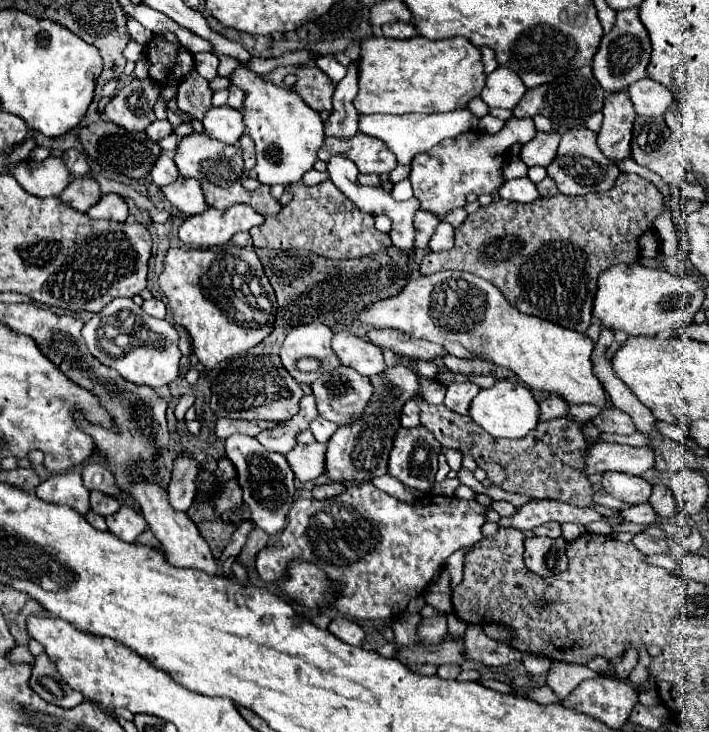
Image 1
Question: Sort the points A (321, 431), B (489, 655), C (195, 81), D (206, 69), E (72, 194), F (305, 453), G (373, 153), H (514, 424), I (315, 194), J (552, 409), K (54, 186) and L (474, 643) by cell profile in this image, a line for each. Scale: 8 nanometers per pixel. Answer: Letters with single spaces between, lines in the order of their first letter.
A
B L
C
D
E
F
G
H
I
J
K

